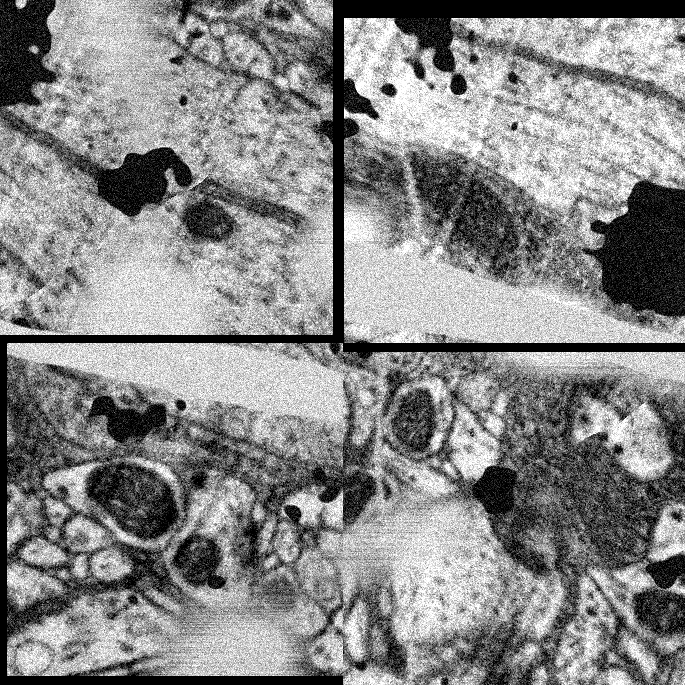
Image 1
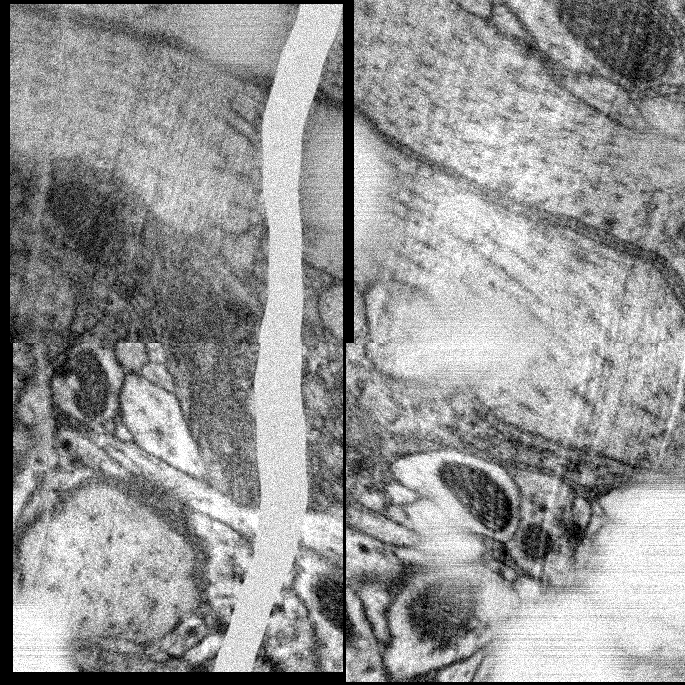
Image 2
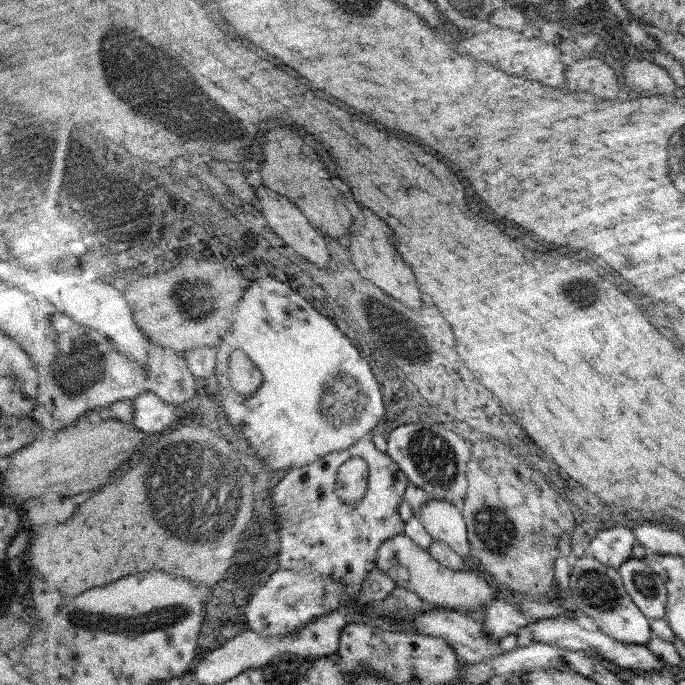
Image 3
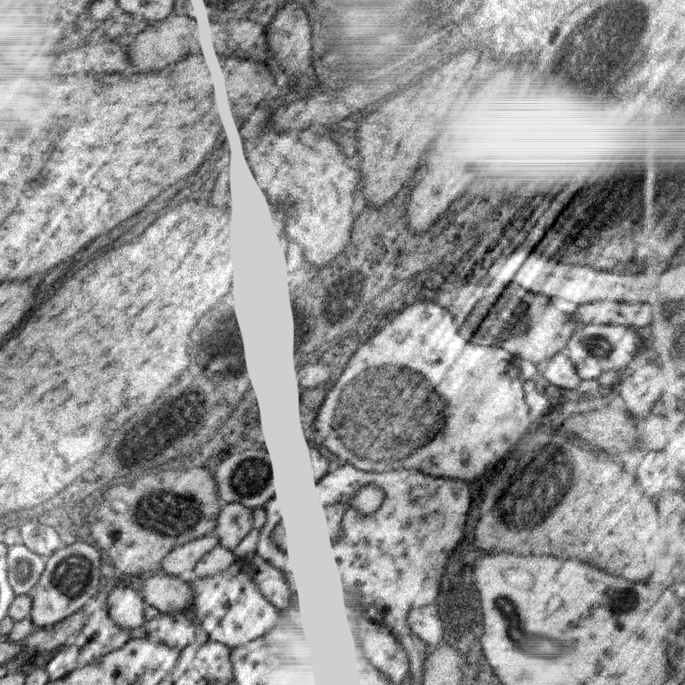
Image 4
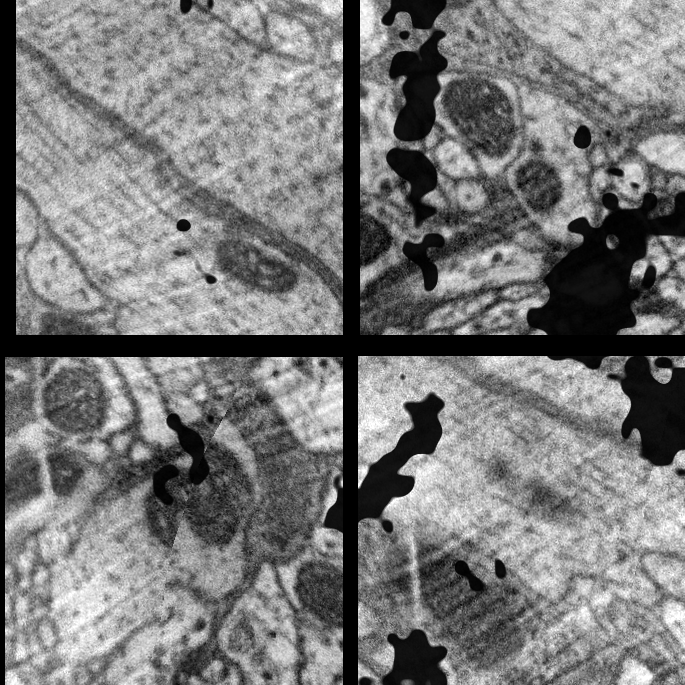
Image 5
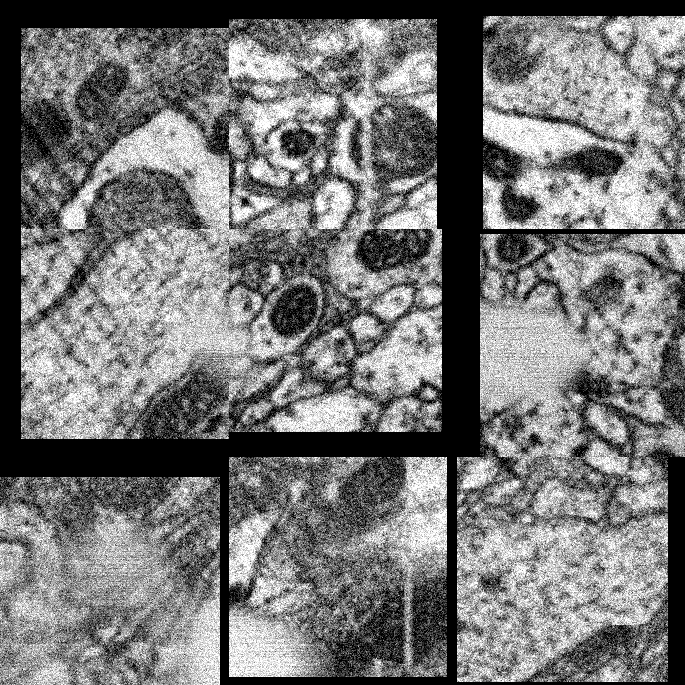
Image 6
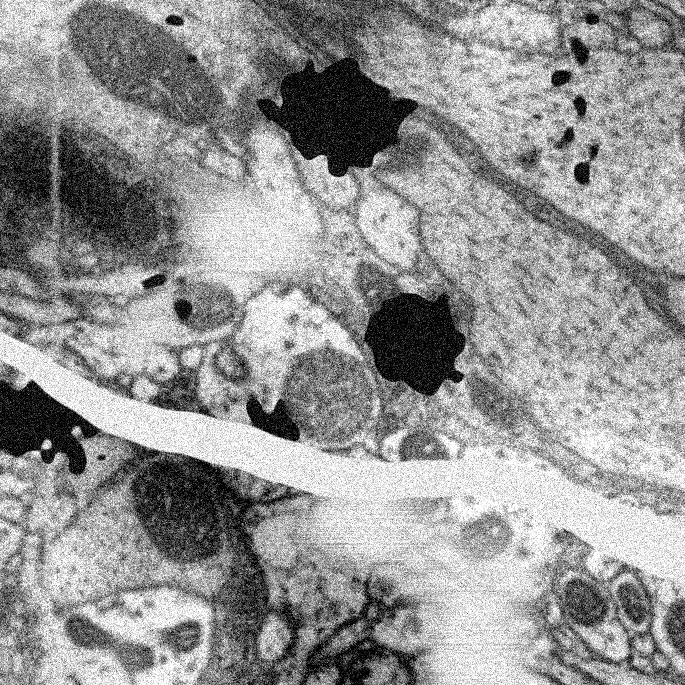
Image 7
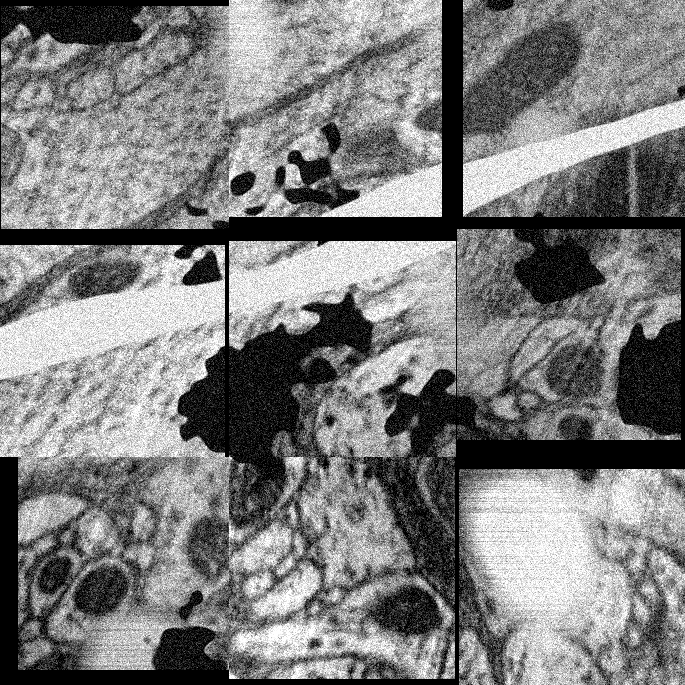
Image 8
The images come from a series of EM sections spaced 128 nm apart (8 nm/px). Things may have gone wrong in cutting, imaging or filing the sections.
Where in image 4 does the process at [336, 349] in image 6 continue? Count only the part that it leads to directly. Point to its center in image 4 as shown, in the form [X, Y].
[126, 608]

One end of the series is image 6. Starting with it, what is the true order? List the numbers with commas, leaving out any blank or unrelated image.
6, 4, 7, 3, 8, 5, 1, 2

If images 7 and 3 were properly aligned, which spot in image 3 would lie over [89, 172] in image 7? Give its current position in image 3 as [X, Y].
[90, 165]

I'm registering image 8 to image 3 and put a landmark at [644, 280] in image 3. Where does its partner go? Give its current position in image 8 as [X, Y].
[29, 274]

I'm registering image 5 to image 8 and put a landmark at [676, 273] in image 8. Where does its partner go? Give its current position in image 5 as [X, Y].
[363, 647]

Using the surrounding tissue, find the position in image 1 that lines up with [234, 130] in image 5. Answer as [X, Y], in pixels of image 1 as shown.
[178, 134]

